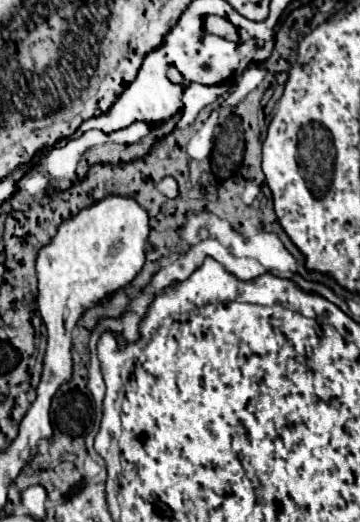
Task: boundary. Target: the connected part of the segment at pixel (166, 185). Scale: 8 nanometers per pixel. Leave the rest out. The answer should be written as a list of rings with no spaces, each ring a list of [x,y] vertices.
[[[164,177],[164,179],[160,181],[160,185],[158,185],[158,189],[160,189],[162,193],[168,193],[166,194],[168,196],[171,193],[171,196],[169,196],[168,199],[177,197],[179,193],[178,183],[176,183],[176,181],[172,179],[172,177]]]

